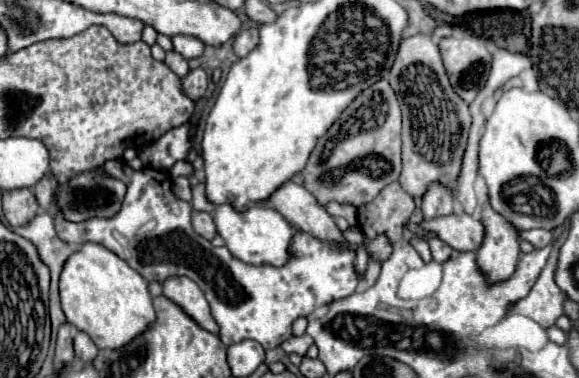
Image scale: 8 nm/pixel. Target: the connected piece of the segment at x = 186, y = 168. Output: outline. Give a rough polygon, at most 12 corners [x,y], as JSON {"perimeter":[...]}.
{"perimeter":[[178,161],[170,169],[174,179],[195,173],[192,164]]}

